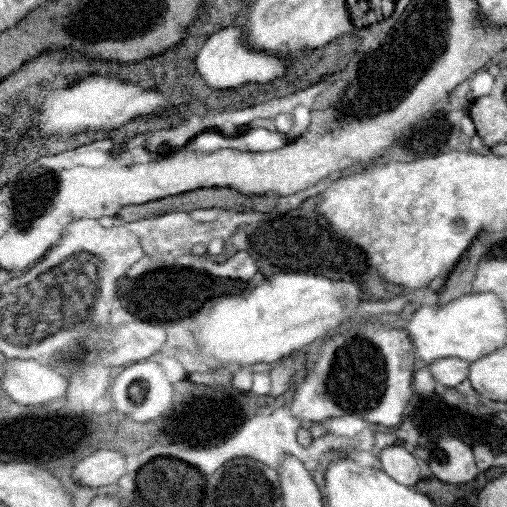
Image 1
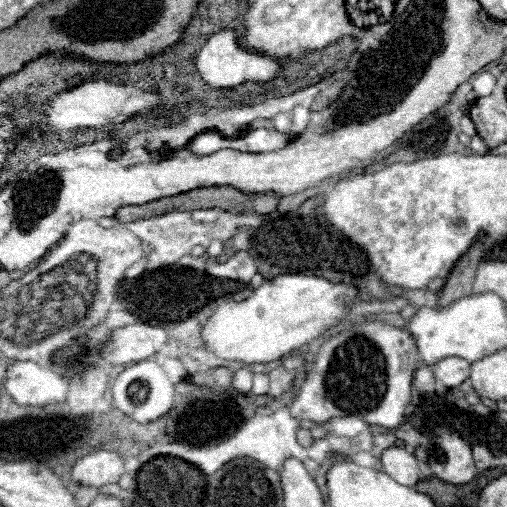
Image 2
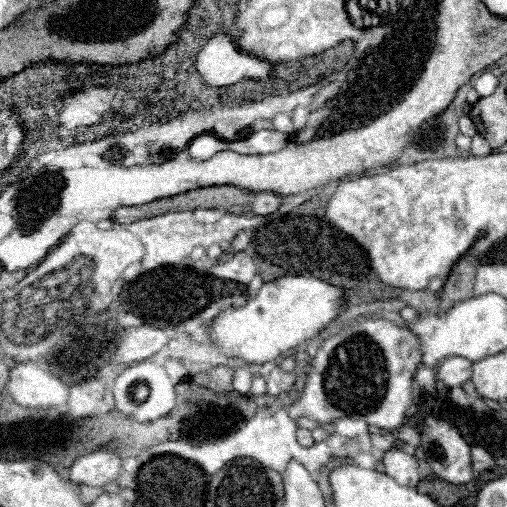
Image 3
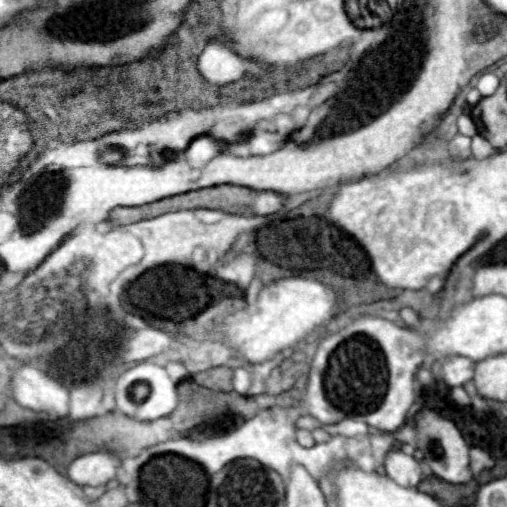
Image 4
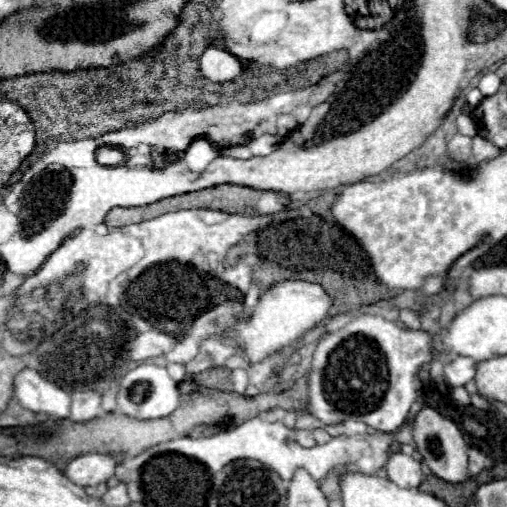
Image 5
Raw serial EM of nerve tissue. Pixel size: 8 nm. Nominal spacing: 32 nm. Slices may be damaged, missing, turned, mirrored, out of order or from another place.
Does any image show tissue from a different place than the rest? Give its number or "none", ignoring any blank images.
none

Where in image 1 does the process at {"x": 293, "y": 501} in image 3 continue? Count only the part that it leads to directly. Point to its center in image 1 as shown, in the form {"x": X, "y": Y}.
{"x": 303, "y": 502}

